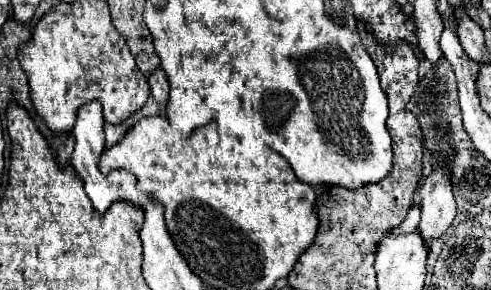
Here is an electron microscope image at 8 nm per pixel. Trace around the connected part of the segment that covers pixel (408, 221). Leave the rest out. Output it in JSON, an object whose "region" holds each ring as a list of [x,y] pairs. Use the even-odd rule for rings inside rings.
{"region":[[[414,205],[406,219],[400,223],[400,227],[394,227],[392,233],[410,233],[412,229],[418,229],[418,223],[420,223],[420,205]]]}

